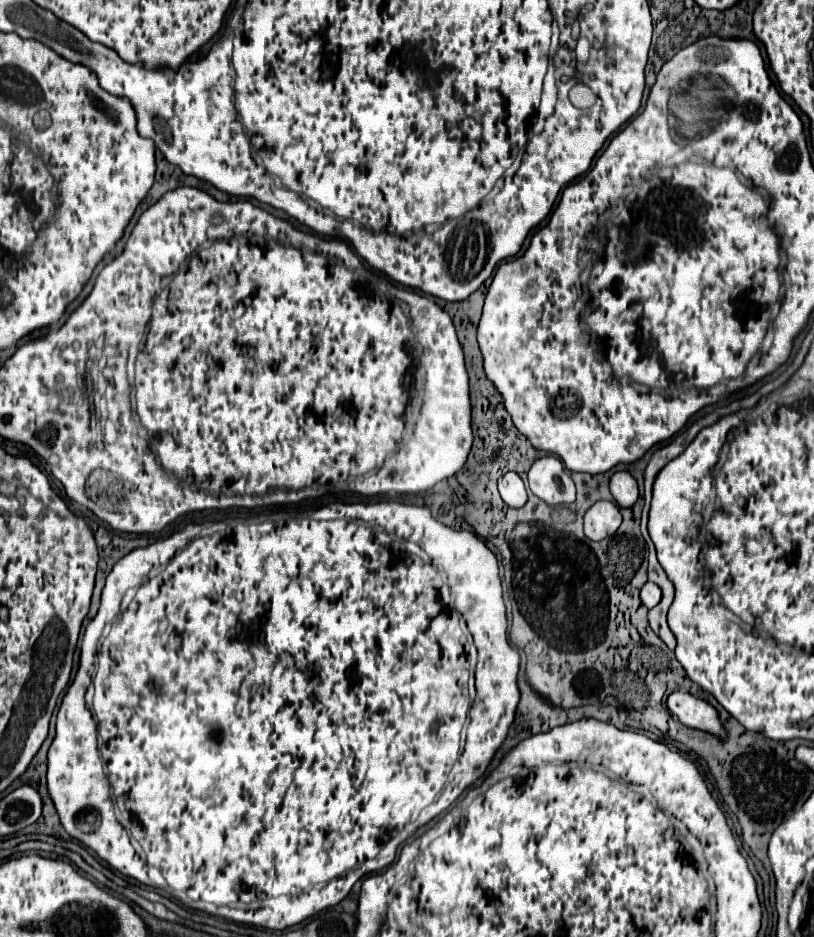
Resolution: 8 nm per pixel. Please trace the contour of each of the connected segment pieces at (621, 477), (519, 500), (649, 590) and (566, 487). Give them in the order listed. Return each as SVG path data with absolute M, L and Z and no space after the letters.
M625 470L615 472L611 476L611 494L619 506L623 506L623 508L633 506L639 498L639 488L637 488L635 478Z
M507 472L499 480L499 494L503 502L511 508L521 508L527 502L527 490L517 472Z
M645 584L641 590L641 600L647 608L653 608L661 602L661 588L657 588L657 584Z
M555 456L535 460L529 470L529 488L549 506L569 506L575 502L575 484Z

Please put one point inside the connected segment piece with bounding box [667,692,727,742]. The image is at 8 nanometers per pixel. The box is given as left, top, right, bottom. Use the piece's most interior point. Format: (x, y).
(693, 712)

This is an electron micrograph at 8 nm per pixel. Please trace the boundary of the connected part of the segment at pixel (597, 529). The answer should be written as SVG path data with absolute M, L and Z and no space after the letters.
M595 502L585 514L585 536L593 542L599 542L607 536L613 536L621 524L621 512L615 502Z

